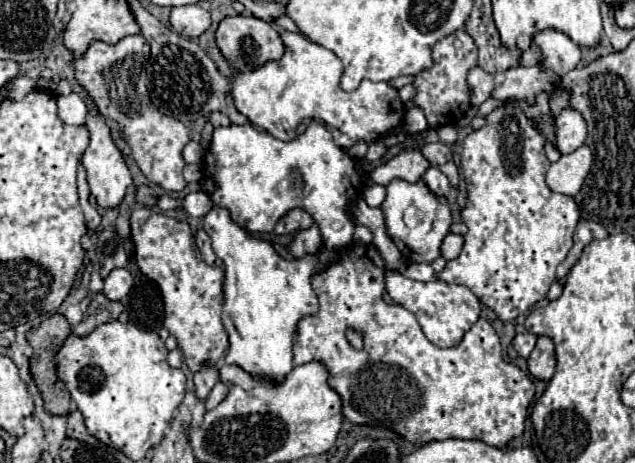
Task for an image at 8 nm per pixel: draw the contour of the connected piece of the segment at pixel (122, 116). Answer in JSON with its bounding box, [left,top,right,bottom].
[73,35,191,193]

